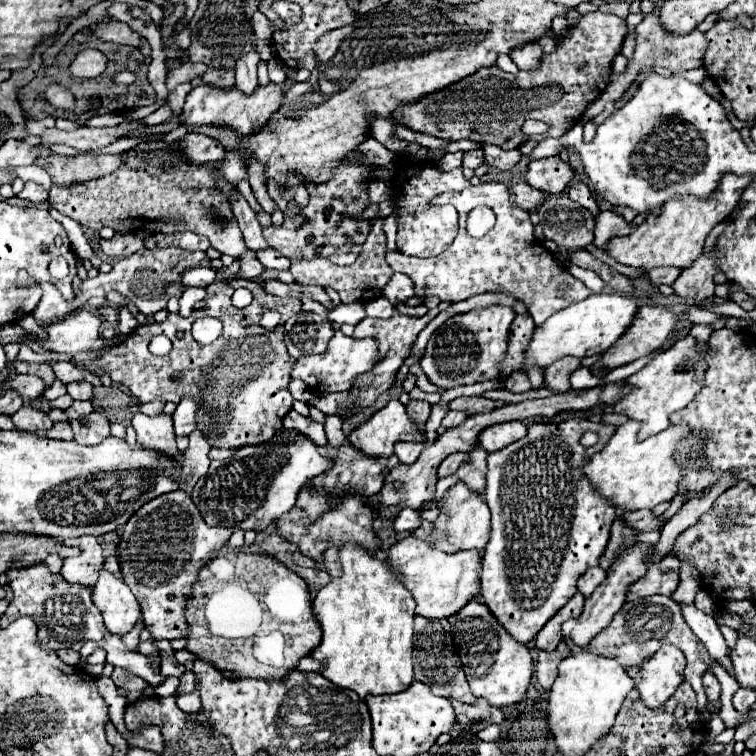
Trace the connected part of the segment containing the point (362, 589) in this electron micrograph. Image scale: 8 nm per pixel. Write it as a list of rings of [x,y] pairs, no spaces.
[[[346,542],[340,552],[338,552],[338,564],[342,566],[342,576],[338,578],[332,578],[324,588],[318,590],[316,598],[314,598],[314,612],[316,612],[316,618],[322,626],[322,644],[312,652],[312,658],[318,660],[322,664],[322,670],[320,674],[324,678],[328,678],[332,684],[340,686],[340,688],[350,688],[354,692],[358,692],[360,698],[364,698],[366,694],[396,694],[396,692],[402,692],[406,690],[412,680],[414,680],[414,674],[412,674],[412,652],[414,652],[414,608],[416,608],[416,602],[412,600],[412,594],[408,592],[408,588],[404,588],[404,582],[398,578],[398,572],[388,564],[386,558],[378,558],[374,552],[366,550],[364,546],[358,546],[356,542]]]

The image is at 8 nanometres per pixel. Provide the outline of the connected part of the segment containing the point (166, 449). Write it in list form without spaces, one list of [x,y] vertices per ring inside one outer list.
[[[138,412],[132,418],[132,426],[136,428],[138,444],[160,450],[162,454],[172,456],[172,458],[180,458],[180,452],[178,452],[176,440],[174,440],[176,436],[174,436],[174,428],[172,428],[172,418],[168,414],[160,412],[156,416],[146,416],[146,414]]]

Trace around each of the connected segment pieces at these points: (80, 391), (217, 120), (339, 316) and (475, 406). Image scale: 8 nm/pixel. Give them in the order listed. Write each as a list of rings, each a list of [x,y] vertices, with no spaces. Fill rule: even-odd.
[[[84,380],[66,384],[66,390],[74,400],[92,400],[92,384],[88,384]]]
[[[268,82],[266,86],[256,86],[256,92],[252,92],[252,94],[244,94],[236,86],[216,88],[210,84],[200,84],[200,86],[192,88],[190,94],[186,96],[186,104],[184,104],[180,120],[182,120],[182,124],[190,124],[190,126],[228,124],[236,132],[248,136],[268,122],[268,118],[280,108],[282,100],[284,100],[284,88],[276,82]]]
[[[354,302],[354,304],[338,304],[330,310],[326,310],[328,314],[328,320],[330,322],[336,322],[336,324],[358,324],[362,318],[366,318],[366,312],[364,312],[364,306]]]
[[[468,396],[468,398],[454,398],[450,402],[452,410],[462,410],[468,414],[476,412],[492,412],[494,410],[494,400],[488,400],[484,396]]]

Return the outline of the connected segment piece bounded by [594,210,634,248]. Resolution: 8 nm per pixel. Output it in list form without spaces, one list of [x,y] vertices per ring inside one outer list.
[[[608,210],[608,212],[600,212],[596,216],[596,238],[594,238],[594,244],[600,248],[604,246],[610,238],[614,236],[626,236],[634,230],[634,224],[626,222],[624,216]]]

